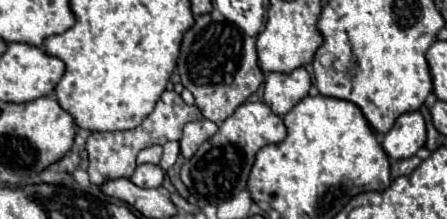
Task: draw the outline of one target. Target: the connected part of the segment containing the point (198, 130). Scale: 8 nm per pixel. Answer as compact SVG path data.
M196 120L196 122L190 122L184 126L184 136L180 140L180 152L184 158L192 158L194 152L198 150L198 146L214 136L218 130L218 126L210 120Z

